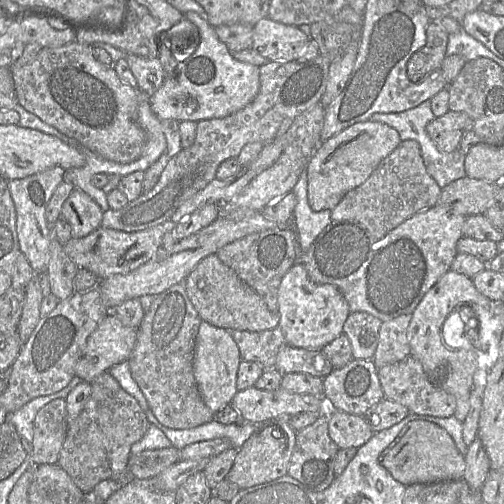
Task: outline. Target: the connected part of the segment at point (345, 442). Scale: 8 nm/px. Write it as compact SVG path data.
M328 409L328 432L339 449L359 448L374 434L364 416Z

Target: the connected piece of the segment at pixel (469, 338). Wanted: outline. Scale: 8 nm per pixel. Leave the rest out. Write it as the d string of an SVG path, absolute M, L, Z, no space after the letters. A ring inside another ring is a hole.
M449 270L424 295L412 313L407 331L410 355L422 364L434 386L455 397L456 409L453 416L461 422L470 409L470 394L477 367L475 351L486 351L488 348L489 333L481 330L482 323L473 317L471 304L476 304L475 300L487 306L496 303L478 292L471 278Z

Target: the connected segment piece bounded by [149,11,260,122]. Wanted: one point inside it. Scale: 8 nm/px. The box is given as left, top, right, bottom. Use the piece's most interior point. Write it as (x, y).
(210, 83)

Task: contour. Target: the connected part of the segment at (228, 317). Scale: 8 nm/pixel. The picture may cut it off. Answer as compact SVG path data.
M216 254L201 260L182 283L202 321L227 330L264 331L279 327L279 315L269 310L260 295L244 283Z

